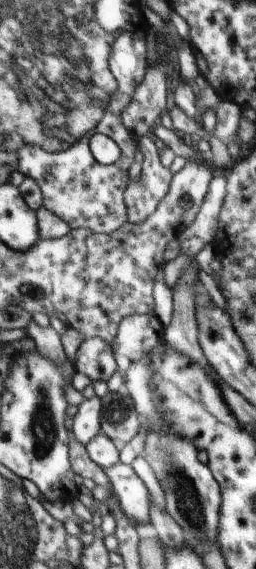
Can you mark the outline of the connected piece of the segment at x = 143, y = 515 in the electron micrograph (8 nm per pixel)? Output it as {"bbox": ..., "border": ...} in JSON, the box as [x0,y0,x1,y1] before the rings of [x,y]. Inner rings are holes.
{"bbox":[104,462,150,525],"border":[[[117,462],[104,469],[124,514],[135,525],[150,523],[150,500],[147,487],[129,464]]]}

